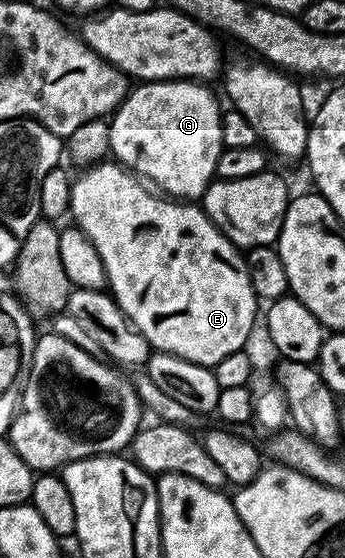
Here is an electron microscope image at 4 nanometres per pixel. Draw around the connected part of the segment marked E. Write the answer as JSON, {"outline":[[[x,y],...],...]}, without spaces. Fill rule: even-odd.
{"outline":[[[100,161],[80,175],[71,185],[70,218],[75,218],[74,226],[93,241],[93,249],[97,249],[105,265],[109,294],[131,326],[146,337],[155,351],[168,351],[202,367],[214,369],[217,361],[229,357],[229,353],[244,350],[255,327],[257,306],[247,260],[244,252],[217,229],[202,206],[156,193],[140,176],[115,161]]]}

